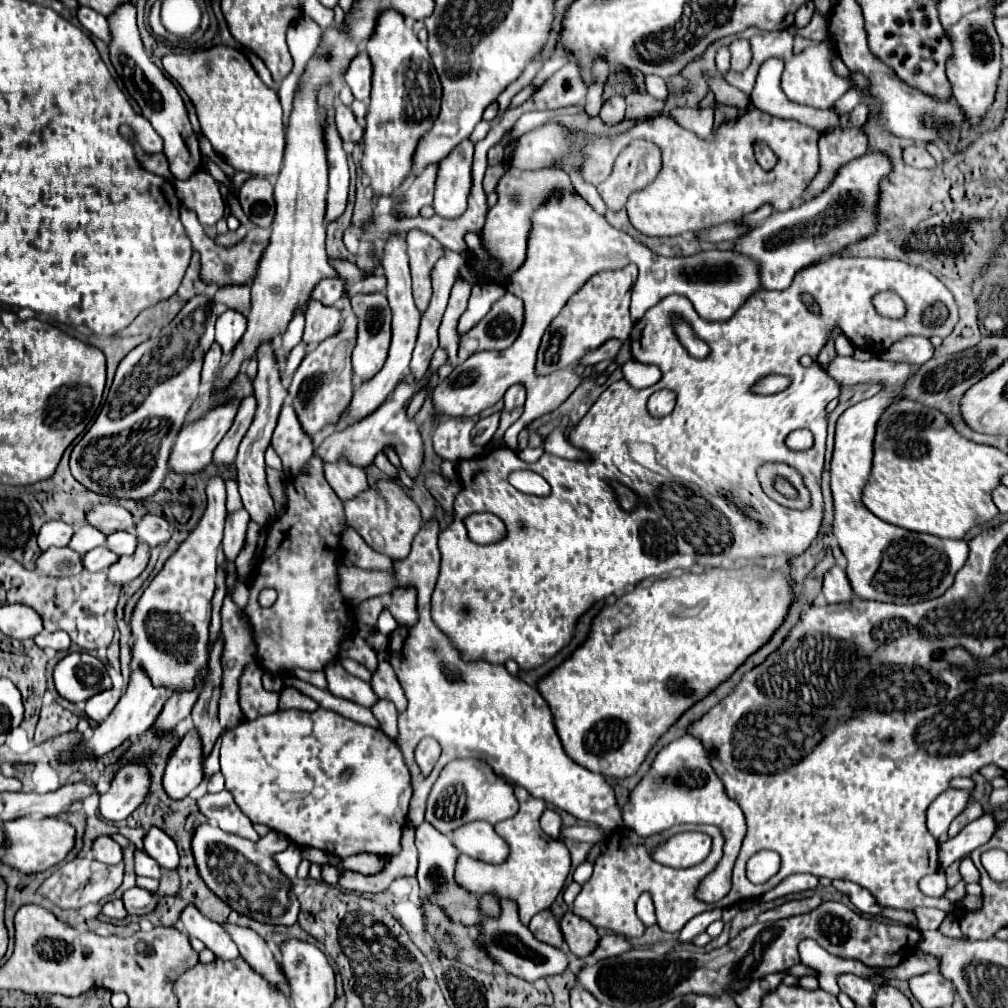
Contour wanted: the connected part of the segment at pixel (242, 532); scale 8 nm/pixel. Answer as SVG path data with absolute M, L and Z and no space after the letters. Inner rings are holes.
M244 509L226 517L222 547L224 547L226 561L230 561L230 563L234 563L234 559L240 553L240 549L244 547L244 537L246 537L248 521L250 521L250 515Z

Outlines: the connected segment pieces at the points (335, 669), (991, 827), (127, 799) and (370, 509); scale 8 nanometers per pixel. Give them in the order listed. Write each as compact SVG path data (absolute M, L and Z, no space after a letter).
M330 661L324 667L324 673L326 673L326 681L328 681L328 691L332 695L354 701L364 707L372 707L378 701L378 697L372 693L372 687L366 681L344 671L340 661Z
M984 813L982 817L968 823L956 837L948 839L940 845L940 867L948 869L954 861L960 861L962 857L970 855L976 847L990 841L990 837L996 831L996 817L994 813Z
M144 765L124 767L112 781L110 789L100 795L100 815L106 821L126 819L146 797L150 787L148 769Z
M380 481L374 489L364 491L358 497L346 501L344 511L346 511L346 523L354 527L374 551L388 555L392 561L400 561L410 553L412 539L422 527L418 505L394 481Z

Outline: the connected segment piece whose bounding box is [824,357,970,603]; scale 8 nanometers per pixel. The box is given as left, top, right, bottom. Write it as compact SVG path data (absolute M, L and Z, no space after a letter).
M836 357L824 369L841 386L874 381L882 385L882 389L874 397L864 399L846 409L836 423L830 489L834 497L834 535L840 543L842 553L848 559L846 573L850 585L860 599L872 601L920 603L936 599L954 583L954 575L964 567L970 551L968 543L956 539L940 539L936 535L922 535L890 525L878 519L874 513L870 513L862 503L862 489L870 479L872 469L876 425L884 409L888 409L888 405L900 399L900 393L912 377L914 367L908 363L882 361L876 357L872 357L870 361L858 361L854 357Z

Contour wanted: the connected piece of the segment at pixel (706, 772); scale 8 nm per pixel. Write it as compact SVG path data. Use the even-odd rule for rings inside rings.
M684 735L676 741L672 741L668 747L664 747L658 753L650 773L632 791L630 801L622 811L622 817L624 817L626 827L636 831L640 837L656 835L656 833L670 829L672 825L680 825L680 823L694 823L694 825L708 823L708 825L719 827L725 838L723 857L716 869L700 883L698 897L706 903L714 903L714 901L720 901L730 891L732 869L747 826L738 803L726 795L724 783L712 769L710 751L704 749L700 739L696 739L692 735Z

